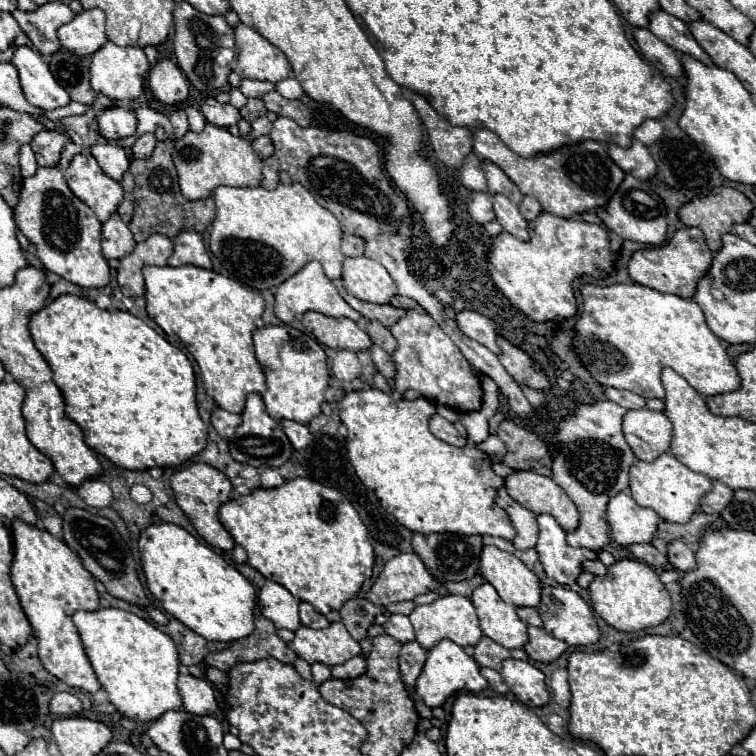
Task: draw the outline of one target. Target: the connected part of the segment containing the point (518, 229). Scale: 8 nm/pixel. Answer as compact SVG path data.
M502 194L494 196L494 210L496 210L496 220L502 224L502 228L506 232L510 232L512 236L520 238L520 240L528 240L528 222L524 220L524 216L518 212L518 206L512 204L512 200L508 200Z

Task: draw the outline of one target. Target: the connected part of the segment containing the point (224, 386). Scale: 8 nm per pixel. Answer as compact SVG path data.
M144 266L144 280L148 316L166 332L170 344L186 348L194 356L208 396L220 408L242 414L248 394L266 392L266 378L252 344L254 320L264 312L260 292L198 266Z

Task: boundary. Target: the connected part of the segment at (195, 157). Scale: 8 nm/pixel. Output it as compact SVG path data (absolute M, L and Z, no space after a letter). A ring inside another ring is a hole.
M206 124L200 134L186 132L174 142L172 160L178 172L182 196L186 200L202 200L212 196L218 186L260 186L262 180L262 158L254 152L250 140L232 136L226 128Z

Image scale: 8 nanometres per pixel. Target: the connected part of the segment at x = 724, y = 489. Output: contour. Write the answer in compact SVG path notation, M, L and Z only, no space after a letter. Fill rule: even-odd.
M714 480L712 484L714 484L714 486L712 486L712 490L702 498L700 508L702 508L702 512L706 512L706 514L720 514L720 512L730 504L730 500L732 500L732 496L734 496L734 490L728 488L726 484L718 482L718 480Z

